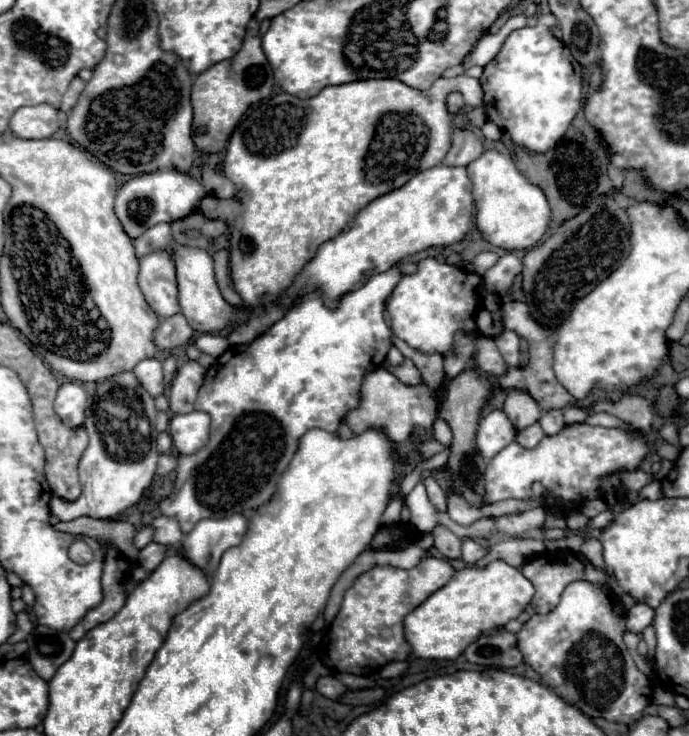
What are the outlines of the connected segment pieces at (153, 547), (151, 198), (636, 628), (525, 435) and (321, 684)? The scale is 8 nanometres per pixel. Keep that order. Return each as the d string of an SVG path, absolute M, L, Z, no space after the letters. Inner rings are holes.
M155 542L147 544L147 546L139 552L139 558L137 558L139 566L141 566L143 570L147 570L147 572L153 572L153 570L157 568L157 564L159 564L159 562L163 560L163 556L165 556L165 548L167 548L167 546L155 544Z
M157 170L151 174L135 176L131 180L121 186L115 200L117 218L121 220L121 224L125 226L125 232L129 232L131 238L141 236L141 232L151 228L153 224L173 222L187 216L199 206L201 198L205 196L205 186L199 180L177 170ZM131 180L137 180L137 182L131 182Z
M635 604L629 612L627 612L627 630L633 634L641 634L651 622L653 622L653 608L649 608L647 604Z
M533 424L533 428L527 428L525 432L519 432L517 434L517 442L523 446L523 448L535 448L541 440L543 440L543 430L539 424Z
M325 676L325 678L319 678L317 680L317 690L325 696L325 698L331 698L331 700L339 700L347 694L347 686L341 684L335 676Z

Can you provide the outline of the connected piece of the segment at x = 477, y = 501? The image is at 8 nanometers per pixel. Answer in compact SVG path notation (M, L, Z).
M463 370L457 378L443 382L445 388L445 398L441 400L441 408L439 414L447 420L447 424L453 430L453 442L451 442L451 450L449 450L449 460L445 466L435 468L431 472L445 472L451 470L453 478L451 478L451 490L461 494L469 506L473 508L481 508L487 502L483 500L485 494L485 462L483 458L477 454L475 448L475 432L477 432L477 420L479 420L479 410L485 404L485 400L489 398L489 382L481 380L477 372L473 370Z

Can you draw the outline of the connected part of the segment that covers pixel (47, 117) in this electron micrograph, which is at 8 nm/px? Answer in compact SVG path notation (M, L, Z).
M49 104L23 106L13 114L9 122L9 130L17 138L25 138L25 140L51 138L57 128L59 128L57 110L51 108Z

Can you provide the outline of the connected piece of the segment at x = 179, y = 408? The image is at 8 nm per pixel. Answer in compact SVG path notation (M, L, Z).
M189 360L179 368L169 388L169 402L171 402L173 414L187 414L195 410L193 404L197 398L197 390L205 380L205 372L207 370L195 360Z

